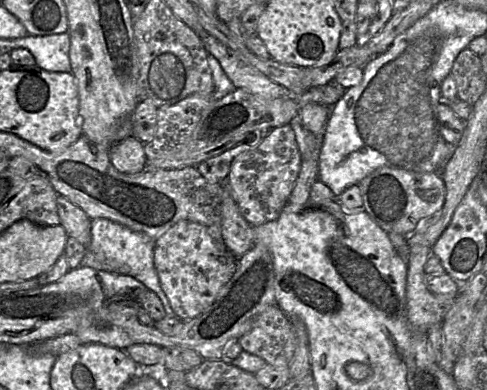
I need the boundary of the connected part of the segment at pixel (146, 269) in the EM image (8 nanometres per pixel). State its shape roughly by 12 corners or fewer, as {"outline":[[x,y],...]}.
{"outline":[[91,220],[80,266],[131,276],[176,317],[153,260],[154,240]]}

